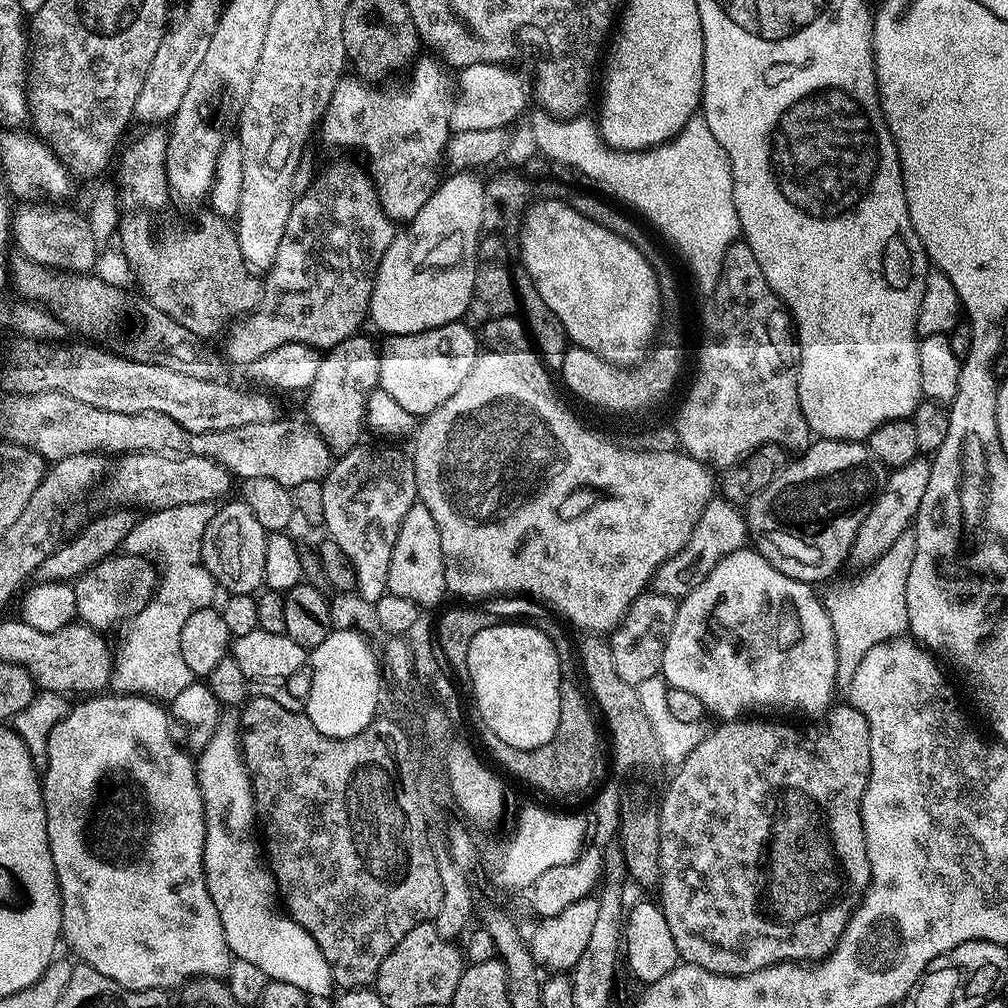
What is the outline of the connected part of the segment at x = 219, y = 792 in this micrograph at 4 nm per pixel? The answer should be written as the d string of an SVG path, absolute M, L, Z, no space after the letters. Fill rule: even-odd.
M235 715L221 719L195 766L206 822L204 877L233 957L258 966L269 980L298 986L310 998L331 997L334 981L330 966L318 942L282 907L276 880L262 855L256 797L252 794L252 777L244 765L240 722Z

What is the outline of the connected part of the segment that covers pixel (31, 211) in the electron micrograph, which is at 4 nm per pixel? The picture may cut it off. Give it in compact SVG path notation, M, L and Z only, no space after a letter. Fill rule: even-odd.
M26 200L13 209L10 218L10 234L19 253L30 257L40 265L59 271L89 273L96 262L98 241L87 219L76 212L60 212L57 203Z

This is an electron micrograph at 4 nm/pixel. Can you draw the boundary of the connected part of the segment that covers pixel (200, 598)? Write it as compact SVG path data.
M213 501L170 506L158 512L149 511L135 521L124 544L141 544L164 559L163 576L153 600L127 625L124 646L115 659L110 688L121 696L146 696L157 702L171 702L194 683L190 666L182 658L182 626L194 610L211 608L217 582L202 562L202 534L210 526L217 505Z

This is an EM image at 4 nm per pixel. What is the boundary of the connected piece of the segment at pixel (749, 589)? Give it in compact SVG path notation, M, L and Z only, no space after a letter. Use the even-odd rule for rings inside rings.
M745 546L726 554L726 558L719 560L714 566L714 570L710 570L710 574L706 574L706 578L702 578L702 582L698 582L698 586L694 586L694 590L690 590L690 594L683 596L676 605L674 626L670 630L668 641L664 647L662 676L667 681L668 687L686 690L686 694L694 694L694 698L698 698L698 702L702 702L702 706L711 715L713 712L714 715L720 716L716 718L724 722L743 717L745 714L763 713L760 712L763 708L797 708L798 711L812 716L811 718L819 717L827 712L833 703L832 692L834 693L836 688L836 643L834 642L832 617L829 609L825 605L823 608L819 598L812 592L815 592L813 585L804 584L800 580L795 580L774 570L774 566L770 566L770 562L766 562L766 558L762 558L762 554L751 546ZM791 620L800 620L797 622L796 628L794 625L788 624Z

